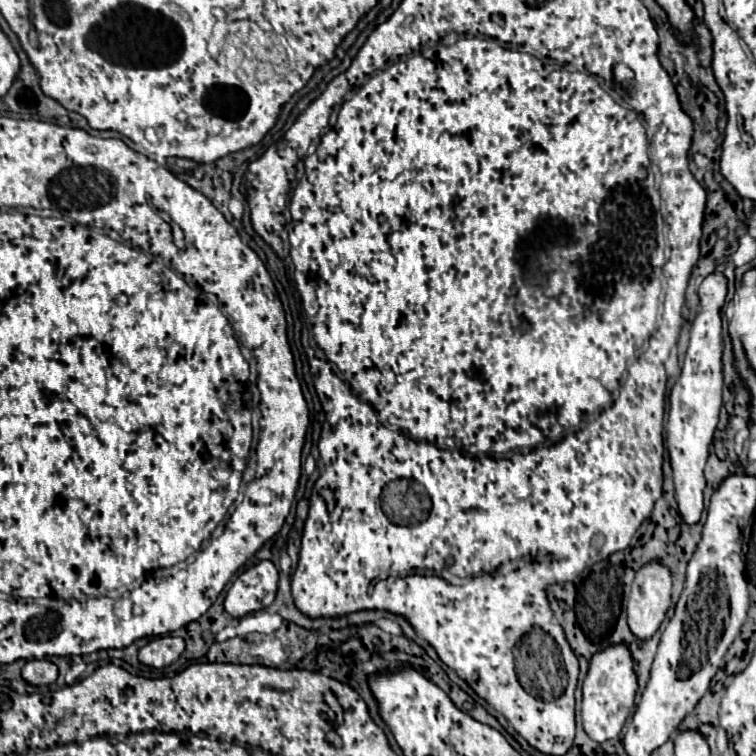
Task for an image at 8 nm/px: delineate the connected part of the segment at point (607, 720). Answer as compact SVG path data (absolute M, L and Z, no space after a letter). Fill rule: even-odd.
M625 644L607 646L605 652L597 652L591 658L591 668L583 684L583 702L581 702L581 718L587 736L595 742L615 740L631 714L637 694L637 678L633 672L633 658Z

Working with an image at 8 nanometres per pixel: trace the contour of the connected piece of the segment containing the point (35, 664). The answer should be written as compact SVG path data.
M29 660L21 670L25 682L33 686L47 686L57 680L57 666L49 660Z

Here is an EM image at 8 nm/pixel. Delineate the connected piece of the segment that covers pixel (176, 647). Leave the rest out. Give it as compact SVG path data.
M163 636L151 640L139 650L139 660L151 668L165 668L179 660L185 650L185 642L179 636Z

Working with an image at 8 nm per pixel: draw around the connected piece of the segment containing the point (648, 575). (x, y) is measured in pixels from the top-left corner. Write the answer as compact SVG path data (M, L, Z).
M659 562L643 566L633 582L629 604L627 604L627 622L637 640L649 640L665 620L665 614L671 604L671 574Z

